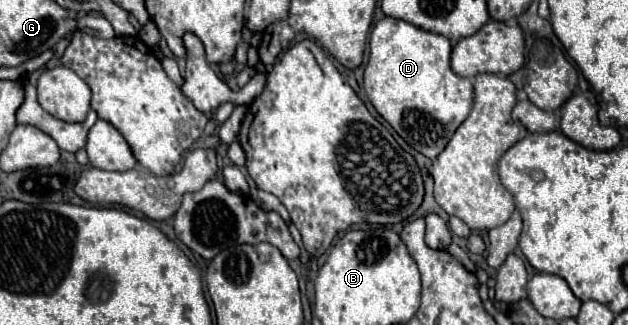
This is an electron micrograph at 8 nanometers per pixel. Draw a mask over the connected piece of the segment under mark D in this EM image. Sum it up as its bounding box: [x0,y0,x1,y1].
[363,17,473,159]

